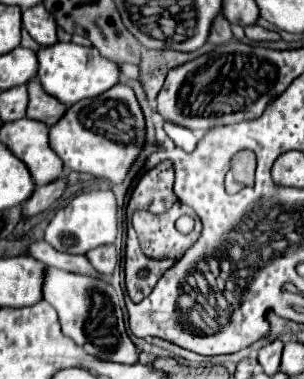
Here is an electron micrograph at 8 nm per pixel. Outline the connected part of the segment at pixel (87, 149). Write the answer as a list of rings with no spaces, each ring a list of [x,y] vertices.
[[[116,84],[98,98],[86,98],[70,106],[66,116],[50,126],[48,136],[50,148],[60,156],[68,170],[122,182],[142,150],[144,134],[144,116],[132,88]]]

